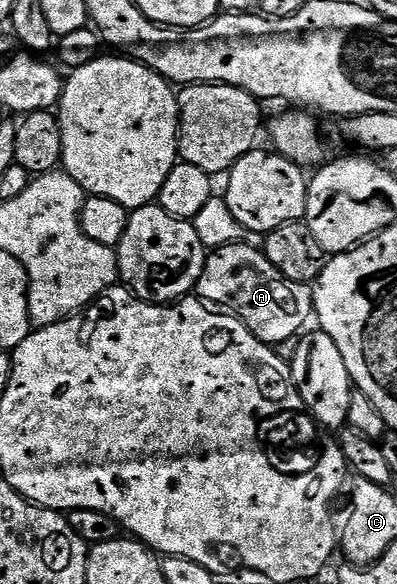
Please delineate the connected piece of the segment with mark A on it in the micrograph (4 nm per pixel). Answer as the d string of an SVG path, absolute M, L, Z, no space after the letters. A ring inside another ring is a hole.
M239 242L211 251L205 257L202 276L196 282L194 294L209 307L226 313L231 318L237 318L259 342L266 342L269 346L276 348L279 347L279 342L290 341L291 343L305 329L303 326L307 324L308 318L310 322L314 314L312 291L313 287L309 283L292 282L286 276L282 276L282 272L278 272L278 268L270 264L263 249L255 250Z

